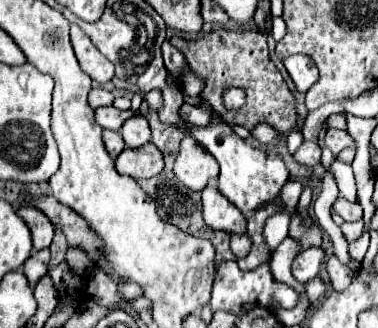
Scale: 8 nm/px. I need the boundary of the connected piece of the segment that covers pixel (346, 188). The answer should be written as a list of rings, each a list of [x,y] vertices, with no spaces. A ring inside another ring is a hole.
[[[334,157],[328,171],[334,175],[334,179],[338,183],[338,189],[340,189],[340,195],[348,201],[354,201],[356,199],[356,181],[354,181],[352,165],[346,165],[338,157]]]

